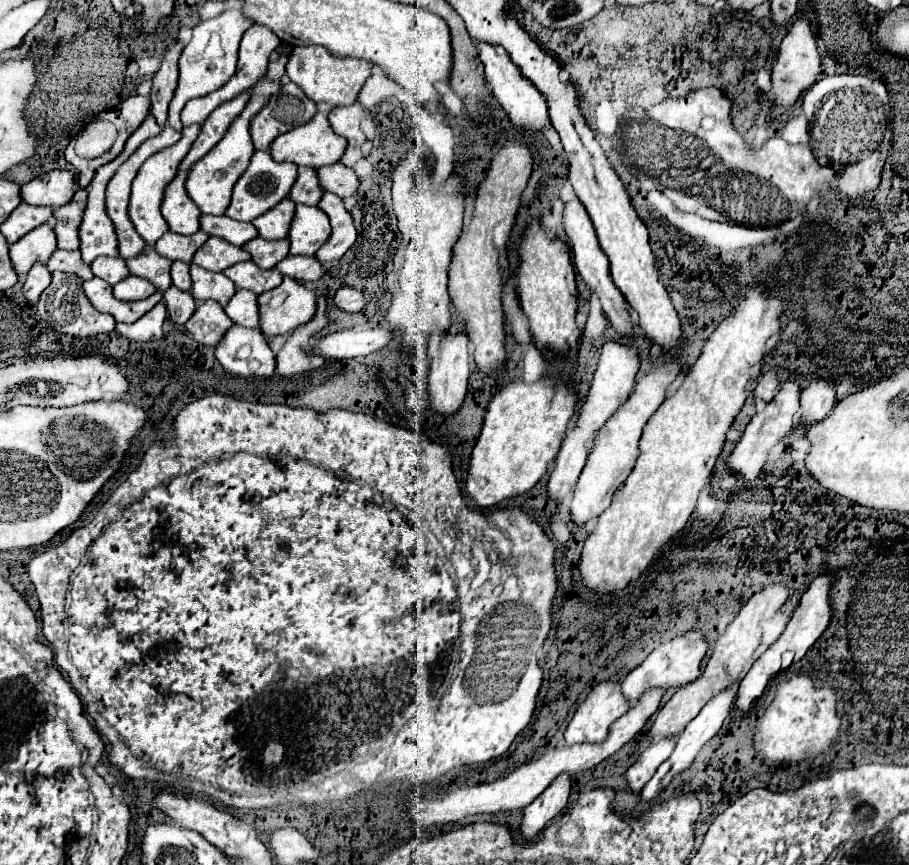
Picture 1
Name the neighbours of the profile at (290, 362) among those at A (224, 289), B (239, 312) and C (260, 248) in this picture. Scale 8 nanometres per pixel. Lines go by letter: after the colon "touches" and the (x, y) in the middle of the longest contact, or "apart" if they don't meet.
A: apart
B: apart
C: apart

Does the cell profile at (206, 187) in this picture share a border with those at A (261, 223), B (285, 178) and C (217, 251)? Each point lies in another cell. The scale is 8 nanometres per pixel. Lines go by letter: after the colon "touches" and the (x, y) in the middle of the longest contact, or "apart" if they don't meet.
A: apart
B: touches (237, 180)
C: apart

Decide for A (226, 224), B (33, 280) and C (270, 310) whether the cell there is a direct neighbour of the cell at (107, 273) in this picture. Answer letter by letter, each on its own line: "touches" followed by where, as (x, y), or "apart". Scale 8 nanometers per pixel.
A: apart
B: apart
C: apart

